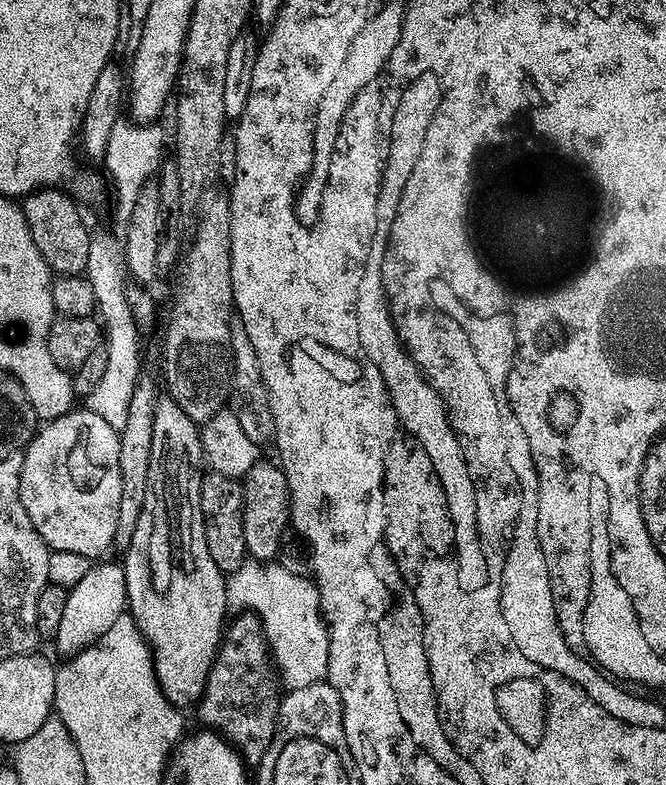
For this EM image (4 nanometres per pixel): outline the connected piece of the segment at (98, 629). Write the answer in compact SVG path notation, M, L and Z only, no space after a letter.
M102 560L93 563L82 579L68 591L65 610L54 637L61 657L76 655L82 649L101 637L114 626L120 616L125 615L127 596L125 594L125 572L121 563Z

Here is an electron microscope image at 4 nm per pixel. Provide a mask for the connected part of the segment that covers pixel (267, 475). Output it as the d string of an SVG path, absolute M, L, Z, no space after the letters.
M267 458L257 460L254 466L242 478L244 486L244 509L242 510L242 534L246 534L246 546L251 559L272 562L277 559L284 532L289 531L290 490L286 474L279 463L272 464Z

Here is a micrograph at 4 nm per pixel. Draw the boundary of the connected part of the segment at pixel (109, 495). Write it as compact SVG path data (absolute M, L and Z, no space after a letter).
M69 410L63 416L59 416L57 420L47 421L37 431L36 435L32 437L32 441L28 444L28 447L23 449L22 455L24 461L22 462L22 474L20 475L22 506L26 506L26 514L34 526L34 530L38 530L38 534L43 538L51 551L70 551L73 554L80 554L89 558L100 558L105 555L103 552L108 547L110 549L113 547L116 538L116 527L118 526L118 502L122 502L122 474L118 470L119 445L120 433L117 429L110 426L110 422L106 422L106 418L102 418L91 410L85 410L85 412Z

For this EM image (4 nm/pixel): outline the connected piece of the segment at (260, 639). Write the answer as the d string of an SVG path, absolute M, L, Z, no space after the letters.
M251 610L241 611L237 616L240 617L233 624L231 621L227 625L194 712L200 715L205 729L219 732L240 753L245 765L258 766L276 733L282 684L260 617Z

